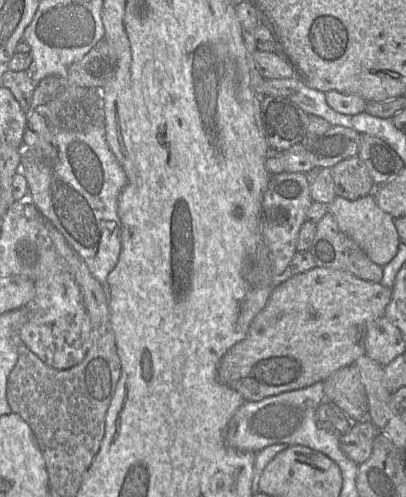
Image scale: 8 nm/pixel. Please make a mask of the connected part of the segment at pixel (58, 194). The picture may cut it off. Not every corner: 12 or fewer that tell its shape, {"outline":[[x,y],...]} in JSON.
{"outline":[[105,124],[22,149],[29,200],[106,288],[126,175]]}

